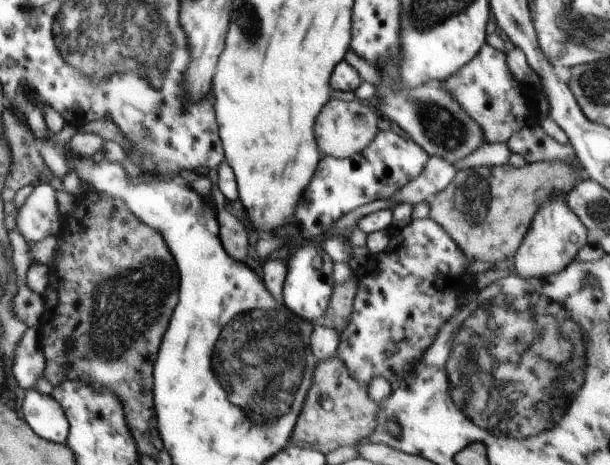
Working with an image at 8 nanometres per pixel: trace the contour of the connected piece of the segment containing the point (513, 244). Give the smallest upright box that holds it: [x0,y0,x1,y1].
[429,162,586,265]

